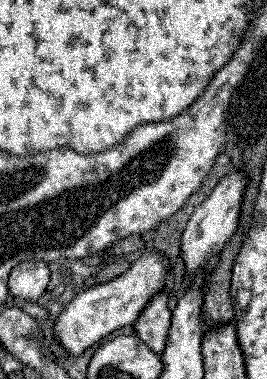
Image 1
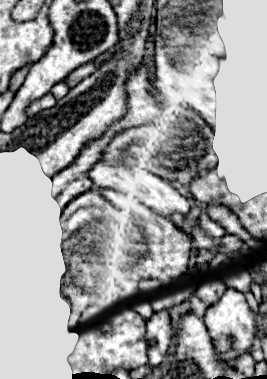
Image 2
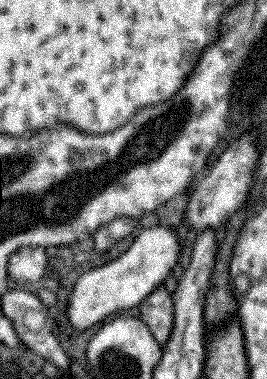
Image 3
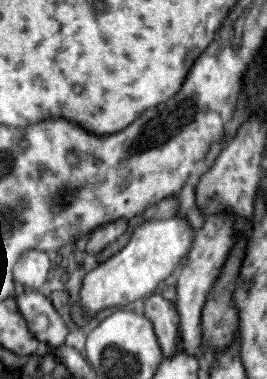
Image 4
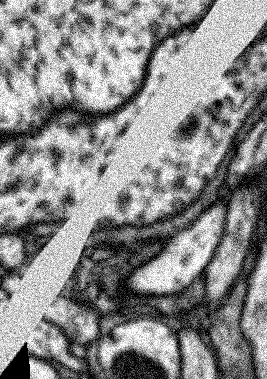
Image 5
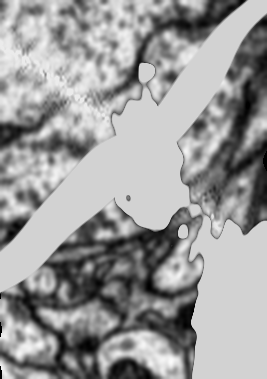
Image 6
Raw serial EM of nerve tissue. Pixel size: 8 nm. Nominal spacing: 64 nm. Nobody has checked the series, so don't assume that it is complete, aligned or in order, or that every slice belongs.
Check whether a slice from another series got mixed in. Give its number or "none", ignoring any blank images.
2

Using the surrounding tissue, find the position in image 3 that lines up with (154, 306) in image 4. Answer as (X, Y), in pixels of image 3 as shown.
(157, 308)

